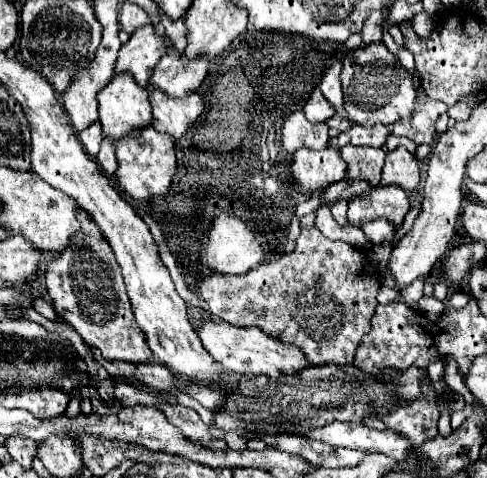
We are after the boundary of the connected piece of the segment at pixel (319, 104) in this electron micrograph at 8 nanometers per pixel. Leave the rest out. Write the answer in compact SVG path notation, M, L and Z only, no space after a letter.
M319 89L313 91L313 95L309 97L309 101L307 101L303 111L305 111L305 117L311 123L323 123L323 121L327 121L327 119L331 119L335 115L333 105L323 97L323 93Z

